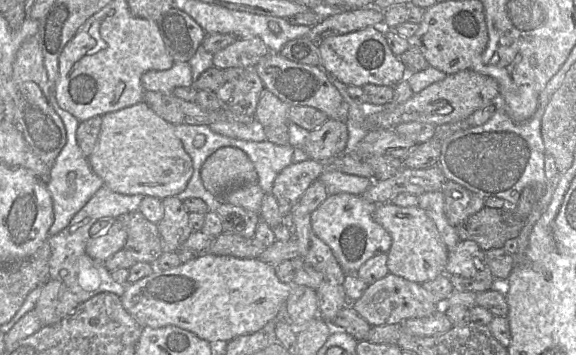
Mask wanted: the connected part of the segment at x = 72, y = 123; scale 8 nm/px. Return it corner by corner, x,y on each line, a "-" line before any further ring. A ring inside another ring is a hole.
49,88
49,101
63,121
66,130
66,143
59,155
56,157
52,167
47,188
53,202
54,221
49,228
48,235
53,236
62,231
70,222
72,217
78,212
95,192
104,185
102,178
97,175
76,139
76,131
80,121
71,113
60,107
56,100
54,89

